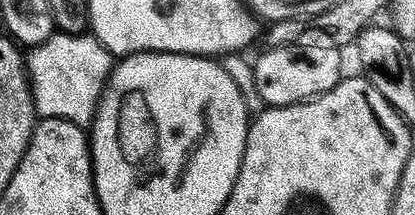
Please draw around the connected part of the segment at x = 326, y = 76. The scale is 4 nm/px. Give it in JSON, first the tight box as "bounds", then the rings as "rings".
{"bounds":[254,45,341,107],"rings":[[[318,45],[309,48],[273,47],[263,51],[259,60],[254,60],[257,91],[268,107],[288,107],[294,103],[306,103],[324,95],[341,78],[339,72],[340,48]]]}

